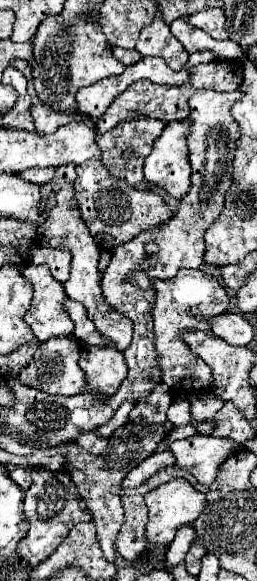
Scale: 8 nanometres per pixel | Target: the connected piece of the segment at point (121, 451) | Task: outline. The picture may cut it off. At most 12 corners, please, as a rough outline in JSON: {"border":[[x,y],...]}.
{"border":[[128,423],[98,457],[60,445],[108,561],[124,521],[120,483],[172,425]]}

